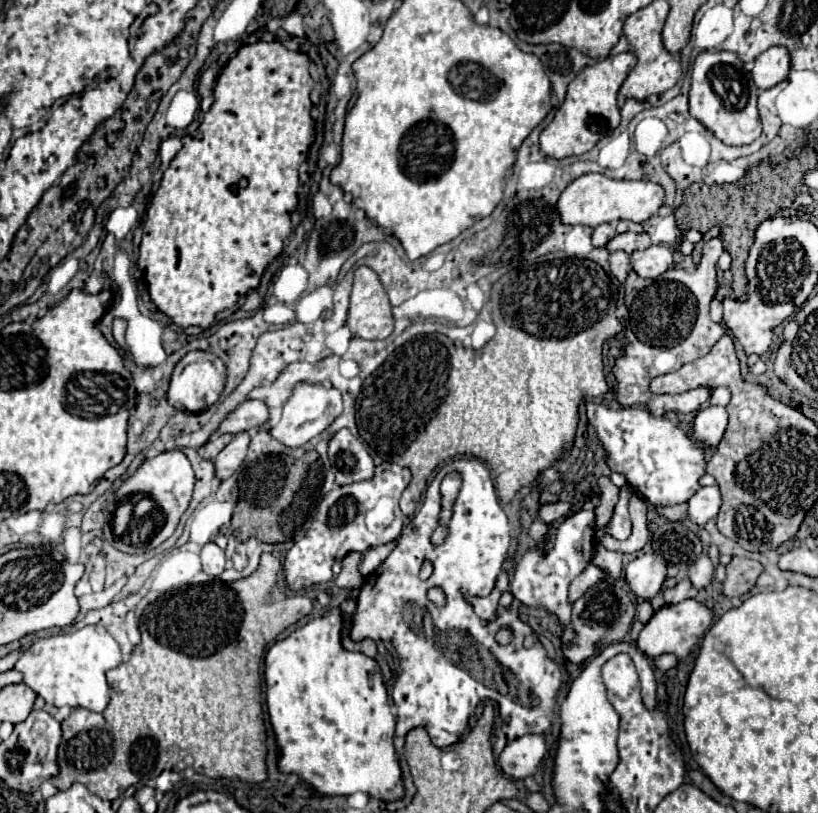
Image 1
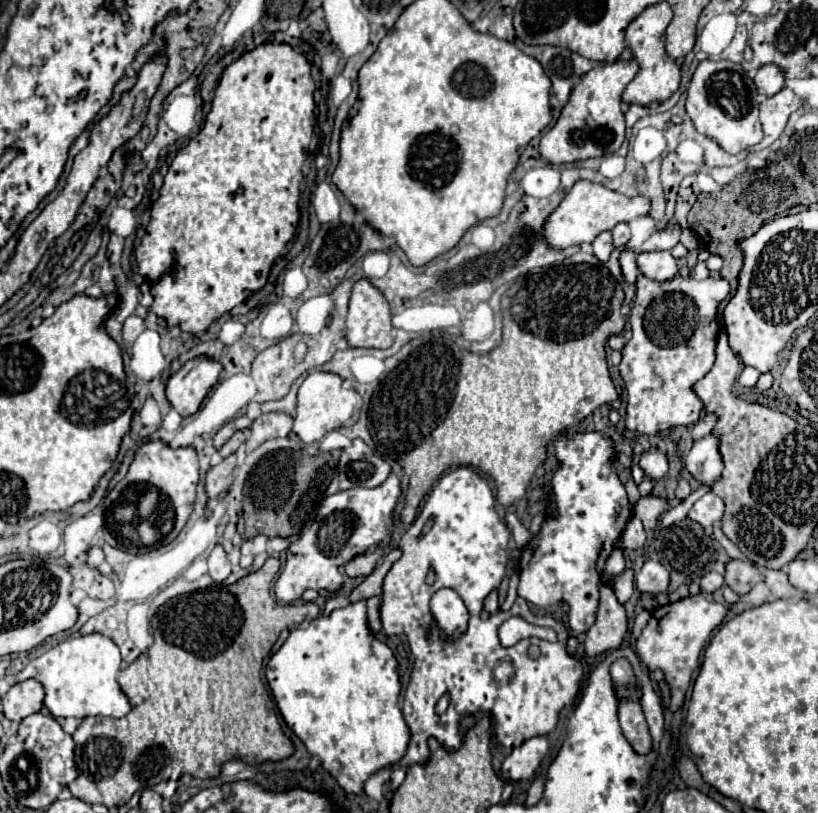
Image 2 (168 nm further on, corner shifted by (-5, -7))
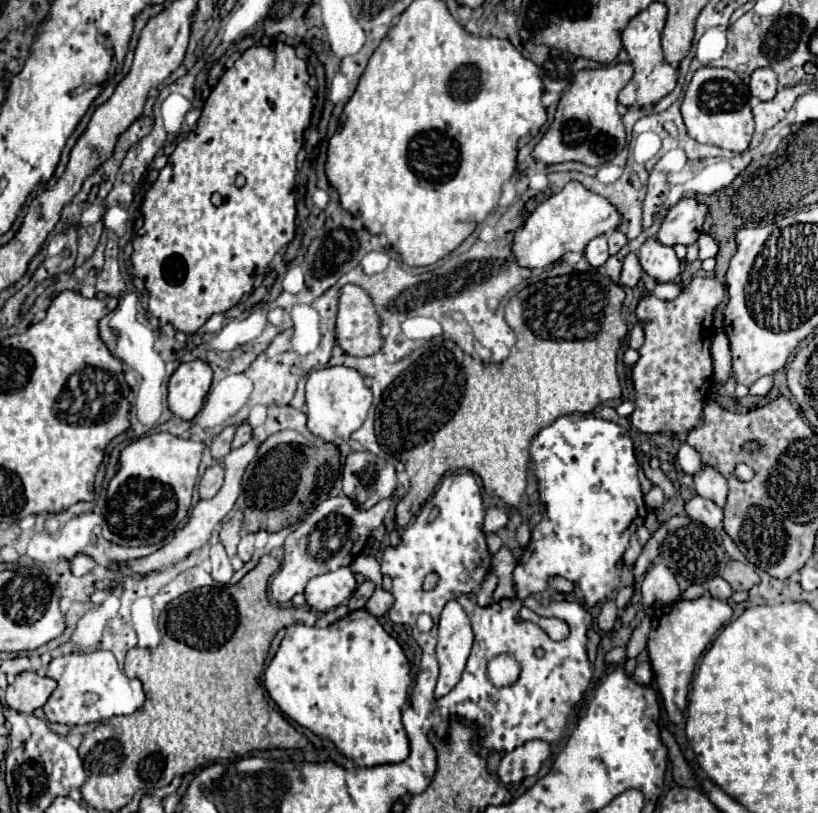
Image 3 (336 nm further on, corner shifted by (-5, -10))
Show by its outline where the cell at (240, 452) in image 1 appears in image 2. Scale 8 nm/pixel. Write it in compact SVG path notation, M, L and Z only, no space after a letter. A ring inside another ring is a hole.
M236 454L228 456L224 462L220 462L218 466L212 466L206 472L206 494L208 494L208 498L214 498L220 492L230 488L230 484L234 482L234 476L232 476L234 466L236 466Z

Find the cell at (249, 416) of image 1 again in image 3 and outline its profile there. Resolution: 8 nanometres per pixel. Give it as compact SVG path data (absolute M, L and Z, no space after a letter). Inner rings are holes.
M226 427L220 435L216 435L214 437L214 441L212 441L212 457L214 459L224 459L224 455L228 453L228 449L230 449L230 443L232 443L232 437L234 437L234 431L236 431L236 427Z

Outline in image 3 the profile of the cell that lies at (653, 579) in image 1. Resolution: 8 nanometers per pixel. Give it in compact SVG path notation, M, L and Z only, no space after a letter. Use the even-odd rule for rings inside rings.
M652 565L644 575L640 593L642 593L642 603L650 607L654 601L674 603L674 599L680 595L680 589L666 565Z

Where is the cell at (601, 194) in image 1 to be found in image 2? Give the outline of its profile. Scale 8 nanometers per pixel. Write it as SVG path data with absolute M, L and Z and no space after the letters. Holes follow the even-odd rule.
M578 180L568 190L568 194L560 202L560 206L546 218L546 222L542 226L542 236L548 246L560 250L560 248L568 248L572 244L592 242L600 232L612 230L620 222L634 222L634 220L646 216L648 210L650 210L650 202L644 196L630 198L620 192L608 190L602 184Z

